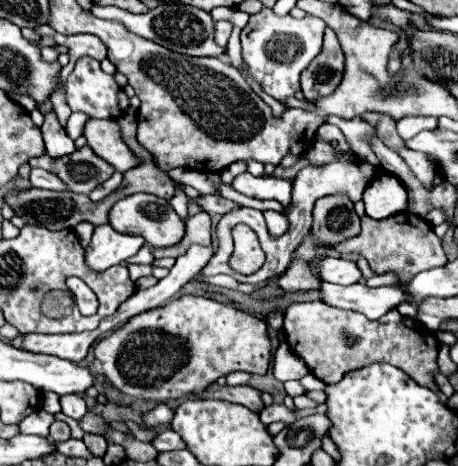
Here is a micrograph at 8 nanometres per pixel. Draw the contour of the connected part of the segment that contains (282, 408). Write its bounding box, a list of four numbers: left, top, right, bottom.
[260,403,328,425]

